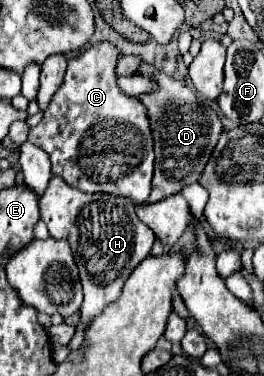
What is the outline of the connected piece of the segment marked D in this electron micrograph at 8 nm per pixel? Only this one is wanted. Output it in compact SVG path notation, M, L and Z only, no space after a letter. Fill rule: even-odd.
M141 63L137 73L157 83L155 91L139 95L149 113L153 147L155 147L153 191L147 203L157 203L169 195L179 193L185 185L195 183L201 177L203 167L207 165L211 151L215 149L217 139L223 131L223 125L219 115L207 103L203 103L183 81L169 77L167 73L149 63Z

